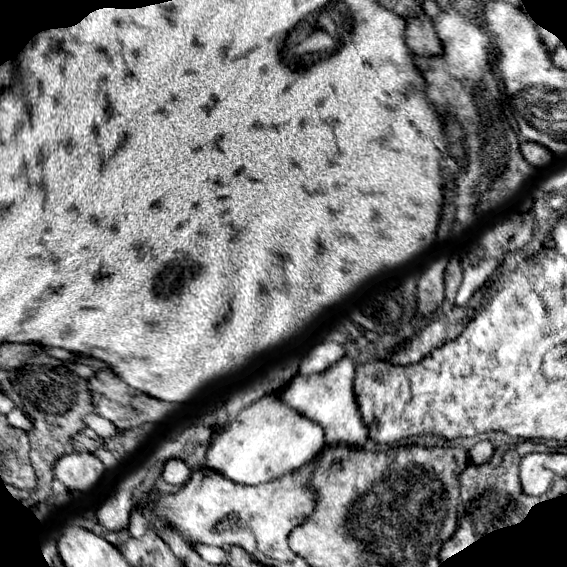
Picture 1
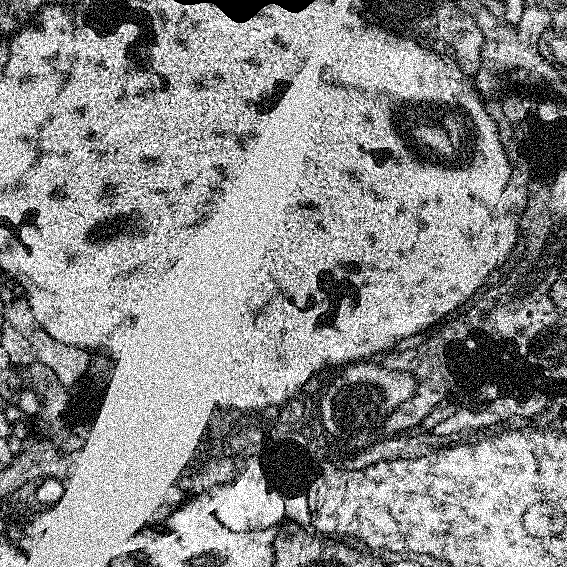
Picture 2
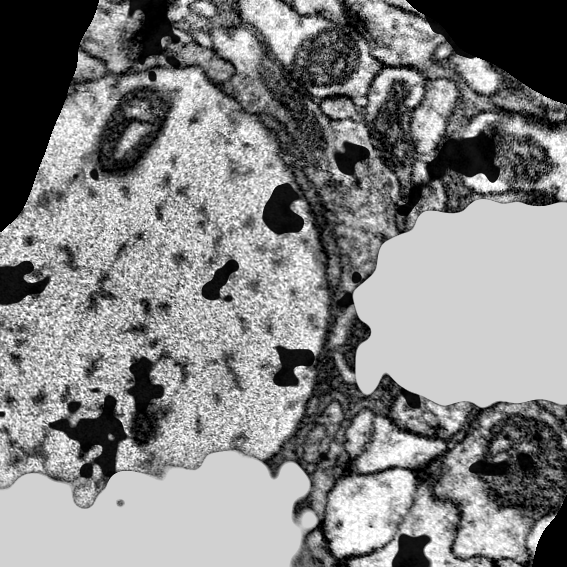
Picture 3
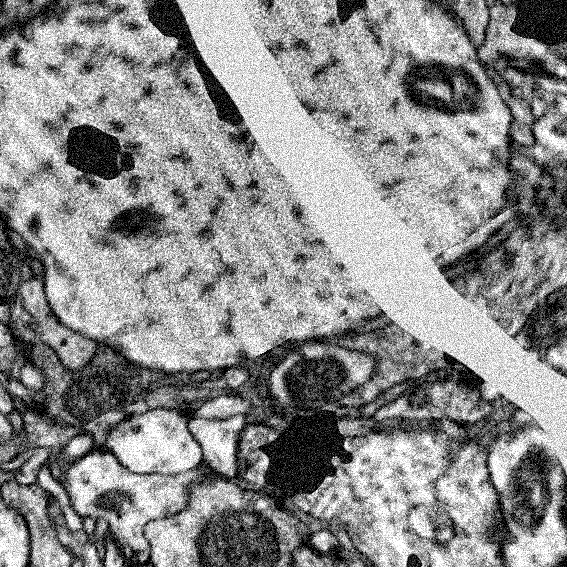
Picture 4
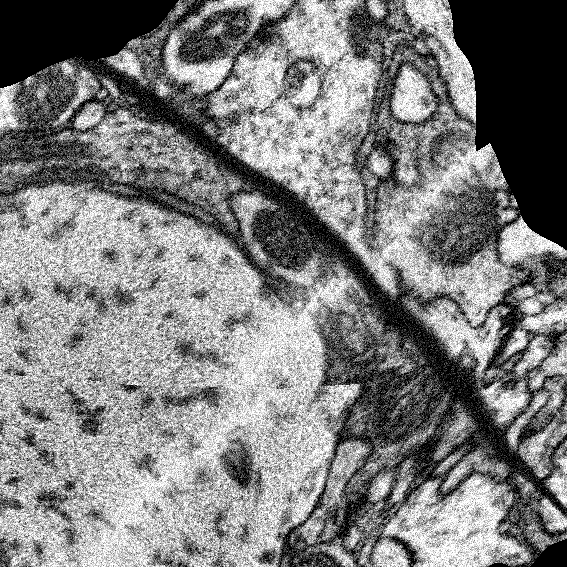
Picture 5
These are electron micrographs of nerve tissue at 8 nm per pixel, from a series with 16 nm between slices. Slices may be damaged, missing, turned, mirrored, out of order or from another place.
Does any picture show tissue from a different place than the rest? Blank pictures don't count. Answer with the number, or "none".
none

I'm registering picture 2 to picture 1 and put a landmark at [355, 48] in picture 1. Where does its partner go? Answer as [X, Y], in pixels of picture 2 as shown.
[468, 176]

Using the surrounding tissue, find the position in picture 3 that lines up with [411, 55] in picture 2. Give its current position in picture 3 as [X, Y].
[65, 116]

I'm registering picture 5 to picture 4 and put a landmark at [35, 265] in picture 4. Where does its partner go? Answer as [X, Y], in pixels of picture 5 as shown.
[292, 540]

